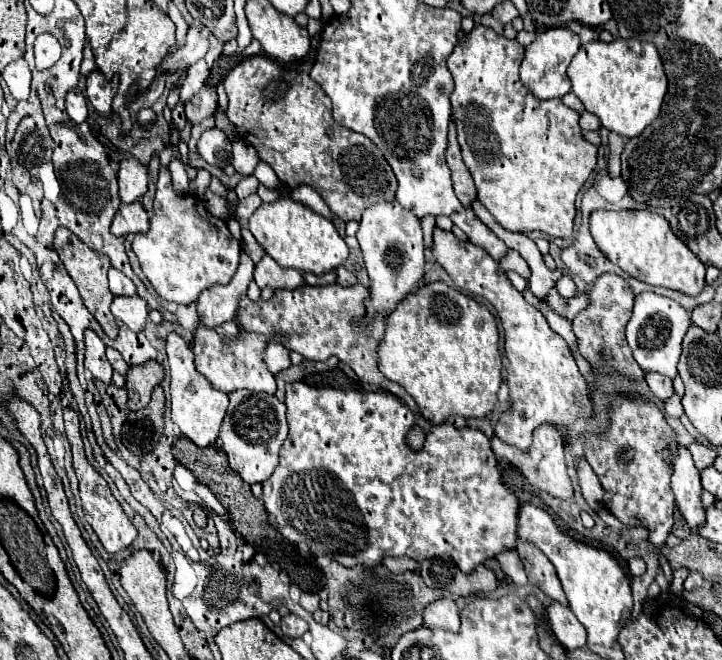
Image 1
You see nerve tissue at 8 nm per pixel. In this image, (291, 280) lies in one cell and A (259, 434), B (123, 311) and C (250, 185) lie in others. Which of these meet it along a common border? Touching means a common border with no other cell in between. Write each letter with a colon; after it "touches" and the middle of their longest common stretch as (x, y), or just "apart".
A: apart
B: apart
C: apart

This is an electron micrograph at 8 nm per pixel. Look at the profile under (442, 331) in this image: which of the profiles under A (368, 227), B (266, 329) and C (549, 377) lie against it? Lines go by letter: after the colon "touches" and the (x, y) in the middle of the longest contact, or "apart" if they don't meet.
A: touches (401, 299)
B: touches (389, 378)
C: touches (462, 291)

